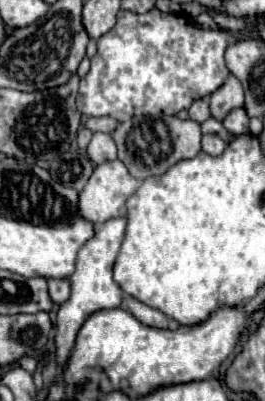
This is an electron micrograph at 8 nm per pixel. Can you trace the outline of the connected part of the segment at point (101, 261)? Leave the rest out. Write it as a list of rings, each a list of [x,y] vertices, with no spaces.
[[[119,216],[119,218],[111,218],[105,224],[101,224],[95,230],[95,236],[91,240],[87,240],[83,244],[83,248],[77,254],[77,268],[71,274],[71,296],[67,302],[61,304],[59,312],[57,312],[57,336],[55,336],[55,344],[57,344],[57,360],[61,364],[67,362],[73,344],[75,344],[75,336],[81,328],[81,324],[85,322],[85,318],[97,310],[105,310],[105,308],[119,308],[121,300],[123,300],[123,292],[121,288],[115,284],[113,280],[113,264],[115,258],[119,254],[119,246],[123,242],[123,234],[125,234],[125,224],[127,218]]]

